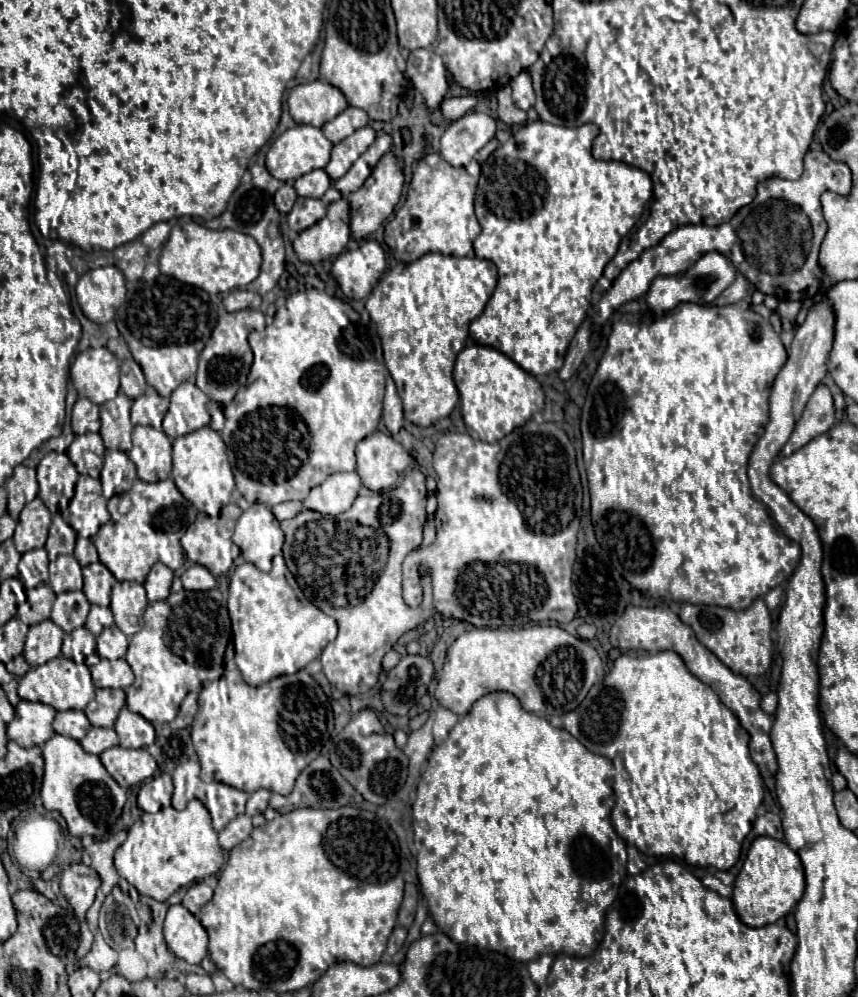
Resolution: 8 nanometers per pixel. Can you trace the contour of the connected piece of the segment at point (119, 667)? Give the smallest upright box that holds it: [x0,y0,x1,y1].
[91,658,135,688]

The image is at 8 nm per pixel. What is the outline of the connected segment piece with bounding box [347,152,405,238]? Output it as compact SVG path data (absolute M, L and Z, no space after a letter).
M387 152L379 160L379 164L371 172L371 176L365 180L365 184L347 196L349 206L351 206L351 232L355 238L363 238L363 236L375 232L393 214L393 208L399 202L399 196L403 190L403 182L405 182L405 174L403 174L401 162L397 160L395 152Z

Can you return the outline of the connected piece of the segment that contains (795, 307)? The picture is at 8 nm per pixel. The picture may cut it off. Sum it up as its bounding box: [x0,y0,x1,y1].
[777,300,801,322]

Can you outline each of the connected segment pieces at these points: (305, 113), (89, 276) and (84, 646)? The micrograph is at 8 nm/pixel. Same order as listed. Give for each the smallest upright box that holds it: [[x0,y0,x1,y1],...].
[[287,80,349,128],[75,266,125,324],[61,627,96,663]]

